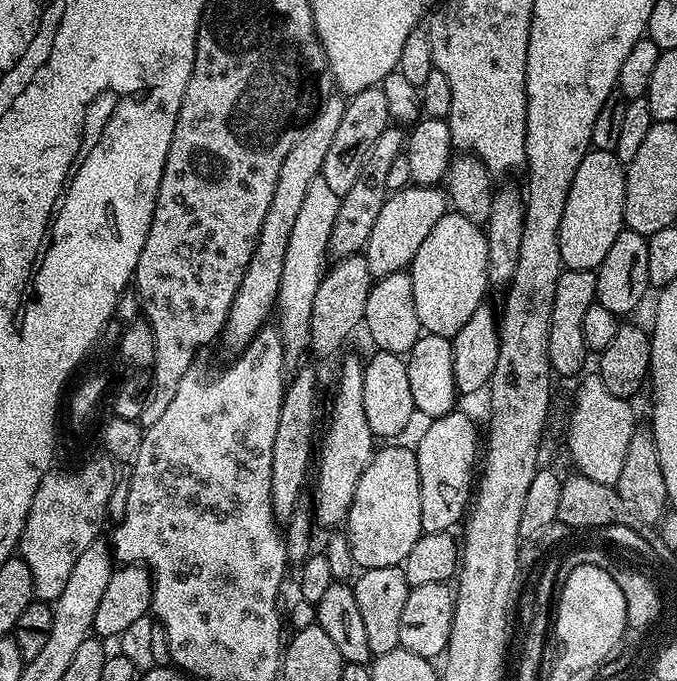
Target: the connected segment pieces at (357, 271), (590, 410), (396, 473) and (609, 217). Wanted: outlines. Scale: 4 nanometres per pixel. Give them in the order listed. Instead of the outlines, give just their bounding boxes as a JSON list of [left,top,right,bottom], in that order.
[[310,254,373,355],[568,372,636,485],[346,442,422,569],[560,150,625,271]]

